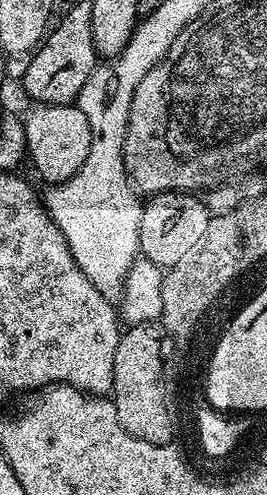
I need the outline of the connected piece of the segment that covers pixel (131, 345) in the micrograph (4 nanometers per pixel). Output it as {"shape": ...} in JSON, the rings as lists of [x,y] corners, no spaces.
{"shape":[[[158,321],[129,326],[119,336],[114,360],[112,400],[114,415],[120,419],[128,435],[136,435],[136,439],[144,439],[148,443],[169,445],[175,440],[176,417],[163,404],[161,375],[168,372],[168,357],[165,352],[162,354],[162,343],[164,347],[164,330]]]}

